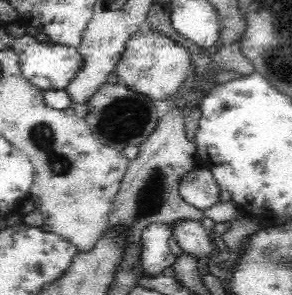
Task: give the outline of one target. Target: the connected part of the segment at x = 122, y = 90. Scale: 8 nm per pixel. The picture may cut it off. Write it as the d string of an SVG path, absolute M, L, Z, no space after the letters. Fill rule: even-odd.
M105 82L91 97L86 101L88 105L88 114L86 122L94 133L95 139L103 145L114 147L122 151L127 145L141 145L143 139L153 129L159 119L159 113L155 103L147 96L134 92L123 83Z

